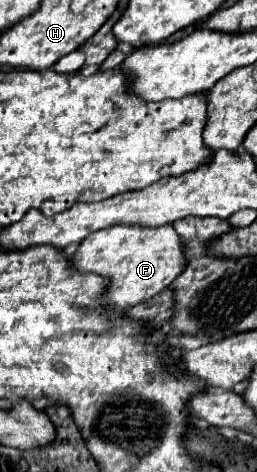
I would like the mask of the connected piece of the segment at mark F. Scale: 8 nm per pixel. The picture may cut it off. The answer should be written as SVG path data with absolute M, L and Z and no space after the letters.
M112 225L90 233L72 255L74 267L84 273L98 273L110 279L104 295L108 307L130 309L162 289L166 289L186 267L184 243L172 225L142 227L142 225Z

